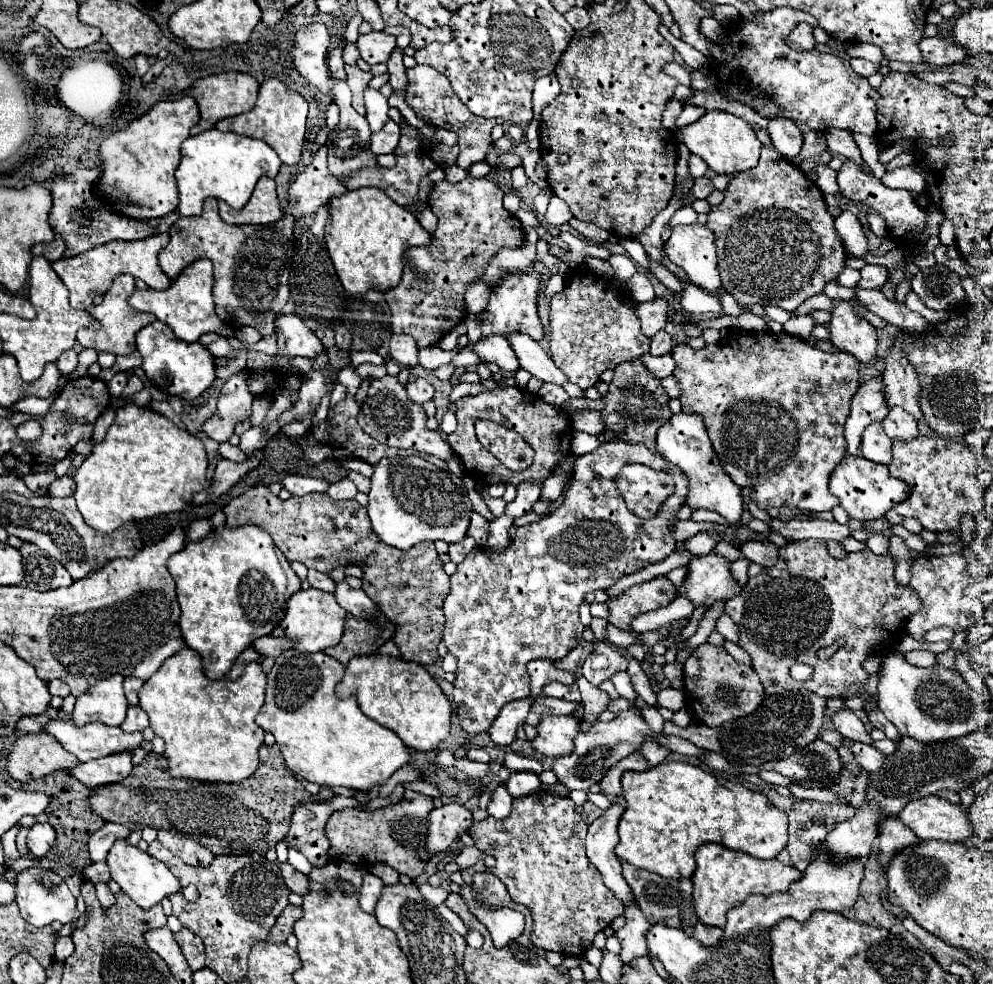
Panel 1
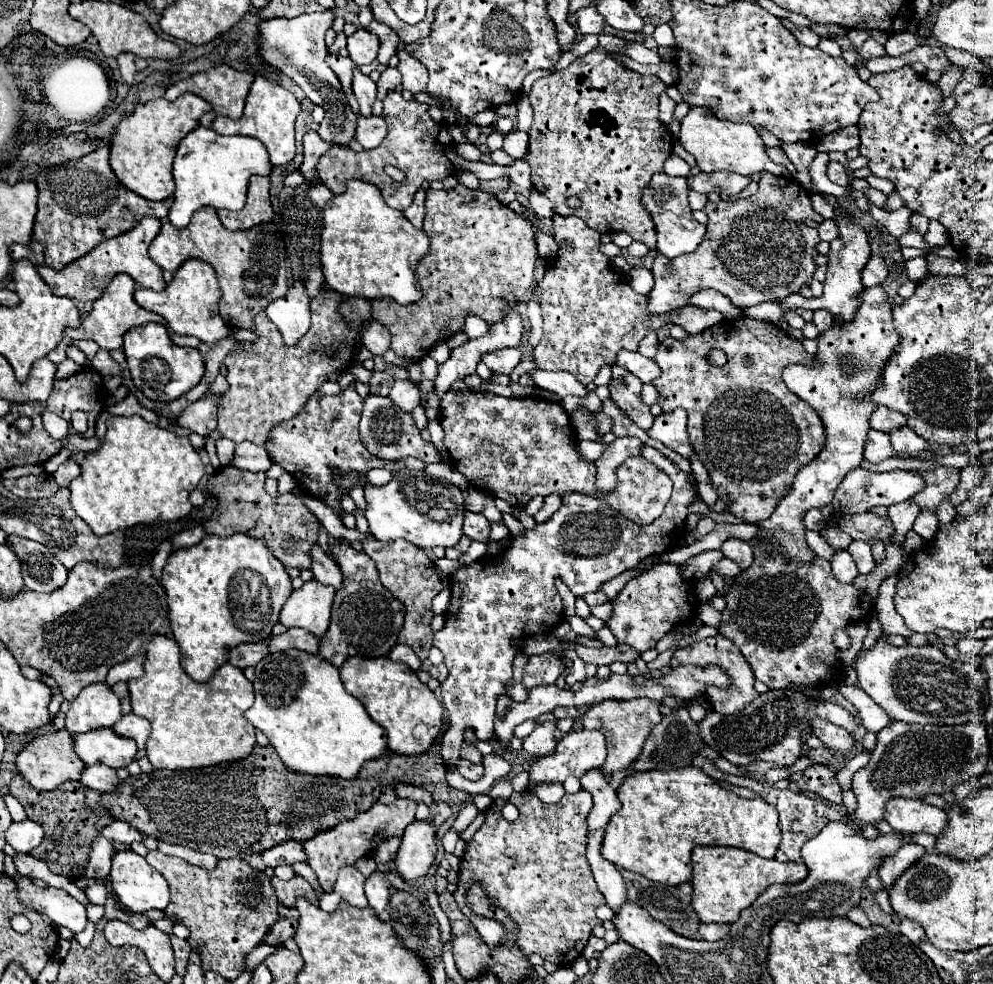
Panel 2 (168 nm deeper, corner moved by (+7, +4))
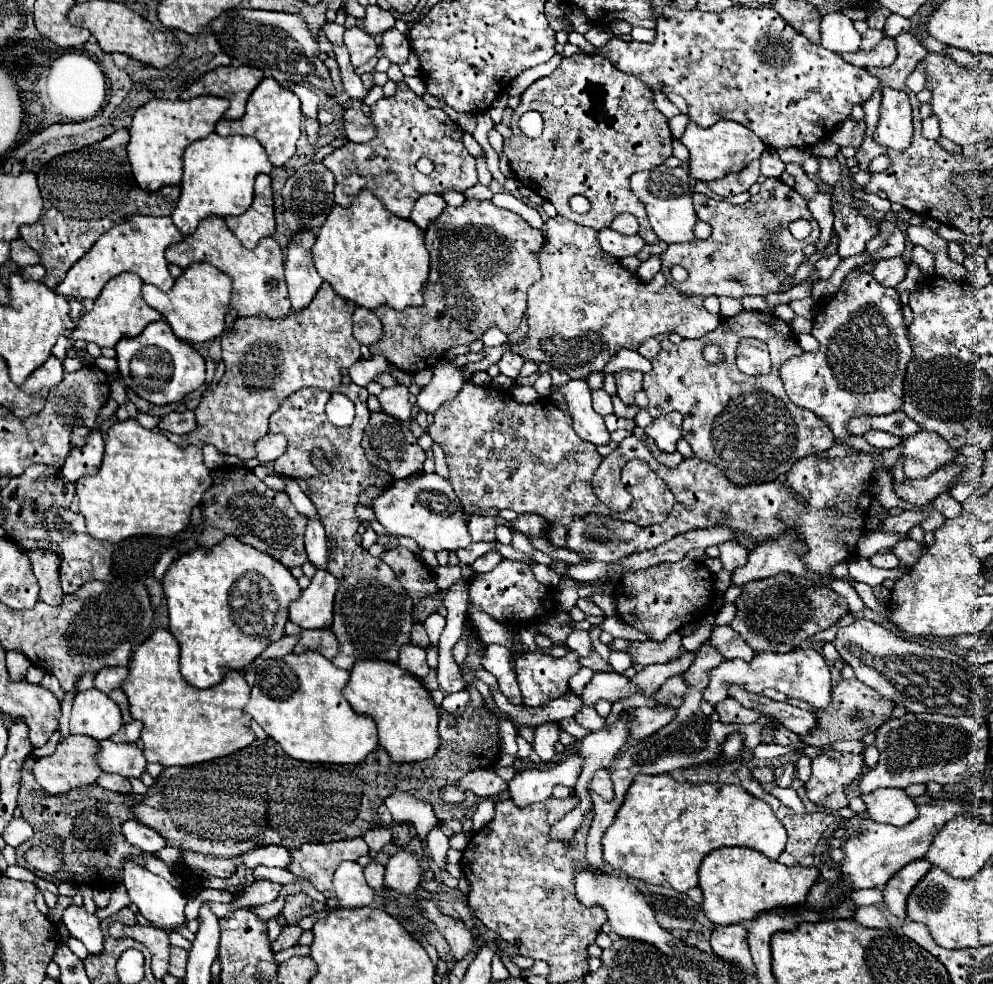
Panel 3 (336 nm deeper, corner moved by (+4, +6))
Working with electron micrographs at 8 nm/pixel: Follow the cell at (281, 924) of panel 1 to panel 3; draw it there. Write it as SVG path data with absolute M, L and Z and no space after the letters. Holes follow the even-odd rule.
M286 925L286 927L282 929L282 933L278 935L278 939L272 943L274 953L276 953L276 951L282 951L282 949L288 949L288 947L298 945L300 935L302 935L302 927L296 927L296 925Z

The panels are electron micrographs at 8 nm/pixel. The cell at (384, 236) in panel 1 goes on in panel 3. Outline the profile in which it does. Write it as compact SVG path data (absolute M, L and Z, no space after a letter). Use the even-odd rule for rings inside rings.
M360 191L350 207L334 205L324 225L320 227L312 261L320 277L346 301L358 307L376 309L388 305L396 311L424 305L422 291L428 279L430 257L424 247L424 231L412 221L392 217L368 193Z

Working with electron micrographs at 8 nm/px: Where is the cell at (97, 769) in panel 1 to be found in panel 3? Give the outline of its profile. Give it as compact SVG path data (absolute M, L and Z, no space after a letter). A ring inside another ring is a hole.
M104 773L104 775L100 777L100 781L96 781L96 783L98 783L100 787L108 789L108 791L114 791L114 793L124 793L124 795L132 793L130 781L124 779L124 777L116 777L116 775L108 775L108 773Z

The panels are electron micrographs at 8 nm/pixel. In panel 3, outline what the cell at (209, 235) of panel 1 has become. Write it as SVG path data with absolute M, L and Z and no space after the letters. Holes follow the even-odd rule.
M210 217L204 219L198 229L188 235L182 243L170 245L166 251L166 259L180 269L188 269L192 263L212 263L216 269L226 273L234 281L232 301L230 307L238 311L238 315L254 315L254 317L268 317L280 319L290 313L290 299L284 281L284 253L274 237L260 239L254 249L246 249L236 235L230 233L224 219Z

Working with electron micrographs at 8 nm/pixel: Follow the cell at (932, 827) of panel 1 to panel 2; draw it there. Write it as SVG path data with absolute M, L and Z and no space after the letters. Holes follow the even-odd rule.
M897 797L885 805L885 821L901 833L931 833L941 835L947 829L949 819L943 809L927 805L919 799Z

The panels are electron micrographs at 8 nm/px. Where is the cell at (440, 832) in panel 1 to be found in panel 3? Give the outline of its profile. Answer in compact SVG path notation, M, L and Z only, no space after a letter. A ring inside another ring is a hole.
M400 851L390 857L384 875L384 887L394 893L408 895L418 889L422 879L422 861L418 855L410 851Z

